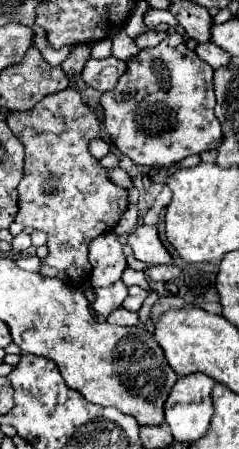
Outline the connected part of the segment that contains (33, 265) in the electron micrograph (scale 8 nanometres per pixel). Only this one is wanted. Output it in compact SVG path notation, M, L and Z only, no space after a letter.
M36 255L28 258L19 258L16 260L16 264L23 270L38 272L41 266L41 259Z

